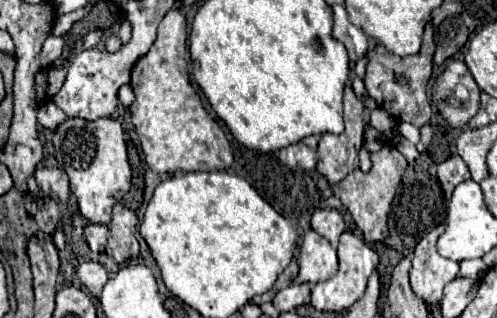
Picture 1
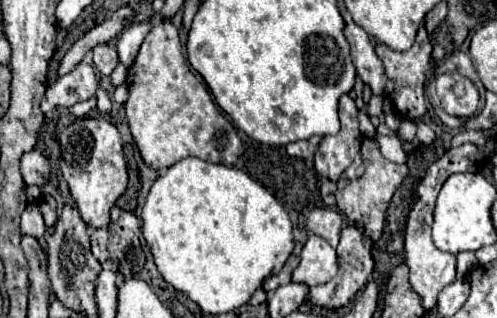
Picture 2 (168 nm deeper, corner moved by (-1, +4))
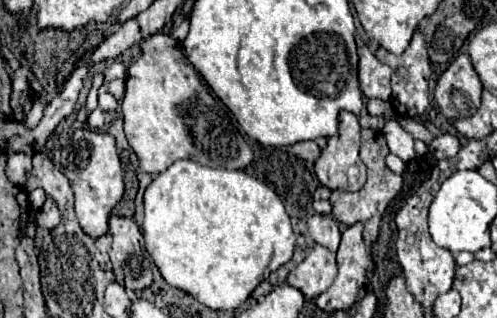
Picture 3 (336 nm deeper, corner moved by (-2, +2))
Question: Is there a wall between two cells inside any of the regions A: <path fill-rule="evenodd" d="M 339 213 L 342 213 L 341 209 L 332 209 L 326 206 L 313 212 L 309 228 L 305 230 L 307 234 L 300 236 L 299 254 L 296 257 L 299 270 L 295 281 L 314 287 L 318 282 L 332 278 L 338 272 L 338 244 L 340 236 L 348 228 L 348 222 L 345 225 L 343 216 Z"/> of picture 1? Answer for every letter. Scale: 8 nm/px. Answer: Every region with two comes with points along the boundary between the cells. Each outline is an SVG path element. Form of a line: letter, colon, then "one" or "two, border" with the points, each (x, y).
A: two, border (309, 228), (322, 235), (336, 250)

